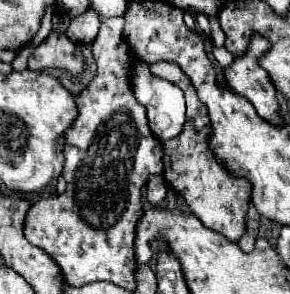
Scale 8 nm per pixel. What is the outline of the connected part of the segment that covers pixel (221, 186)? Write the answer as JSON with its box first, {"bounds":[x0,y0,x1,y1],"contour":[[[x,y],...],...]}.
{"bounds":[150,62,250,242],"contour":[[[174,62],[150,64],[150,70],[152,74],[162,76],[164,80],[170,80],[172,84],[182,88],[186,96],[186,124],[192,126],[192,130],[186,128],[184,132],[180,132],[180,136],[164,142],[164,180],[186,198],[192,214],[198,216],[204,226],[220,232],[232,242],[238,242],[246,234],[246,210],[250,202],[248,180],[232,178],[208,150],[210,118],[206,114],[206,106],[200,102],[196,90],[192,88],[190,78]]]}

